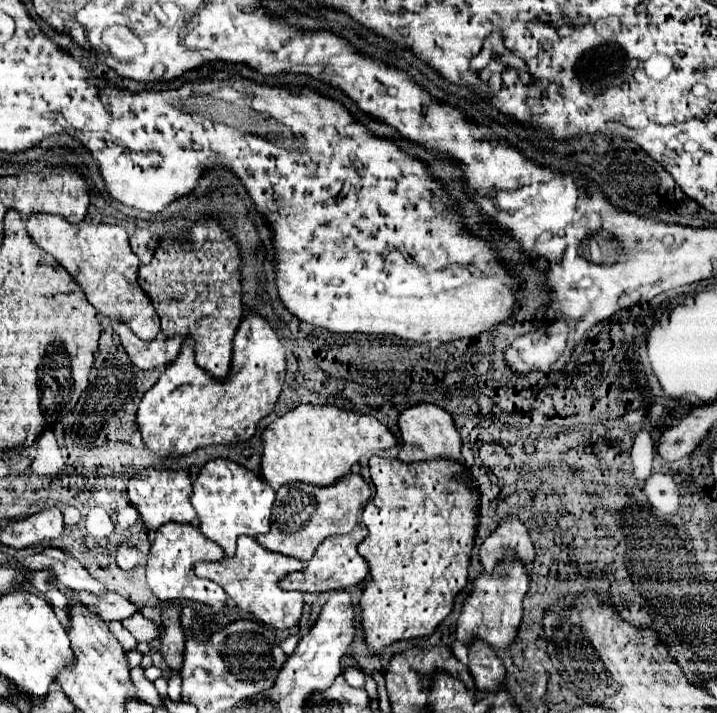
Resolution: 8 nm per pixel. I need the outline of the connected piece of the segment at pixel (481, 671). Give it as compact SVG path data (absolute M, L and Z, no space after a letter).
M472 641L472 645L468 645L468 651L468 667L476 687L486 693L498 691L504 685L506 669L496 657L494 649L490 645L484 645L484 641Z

